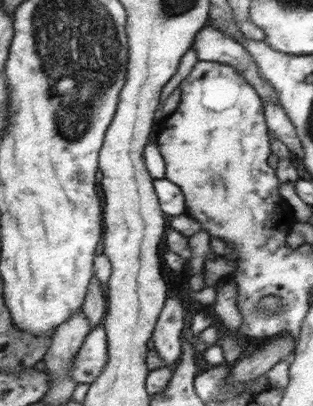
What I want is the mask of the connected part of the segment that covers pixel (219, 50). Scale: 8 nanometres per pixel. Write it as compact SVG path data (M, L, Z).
M204 28L196 35L192 47L201 61L213 61L234 67L237 73L243 75L254 87L262 102L280 105L275 89L259 74L253 56L237 40L226 36L218 29Z

